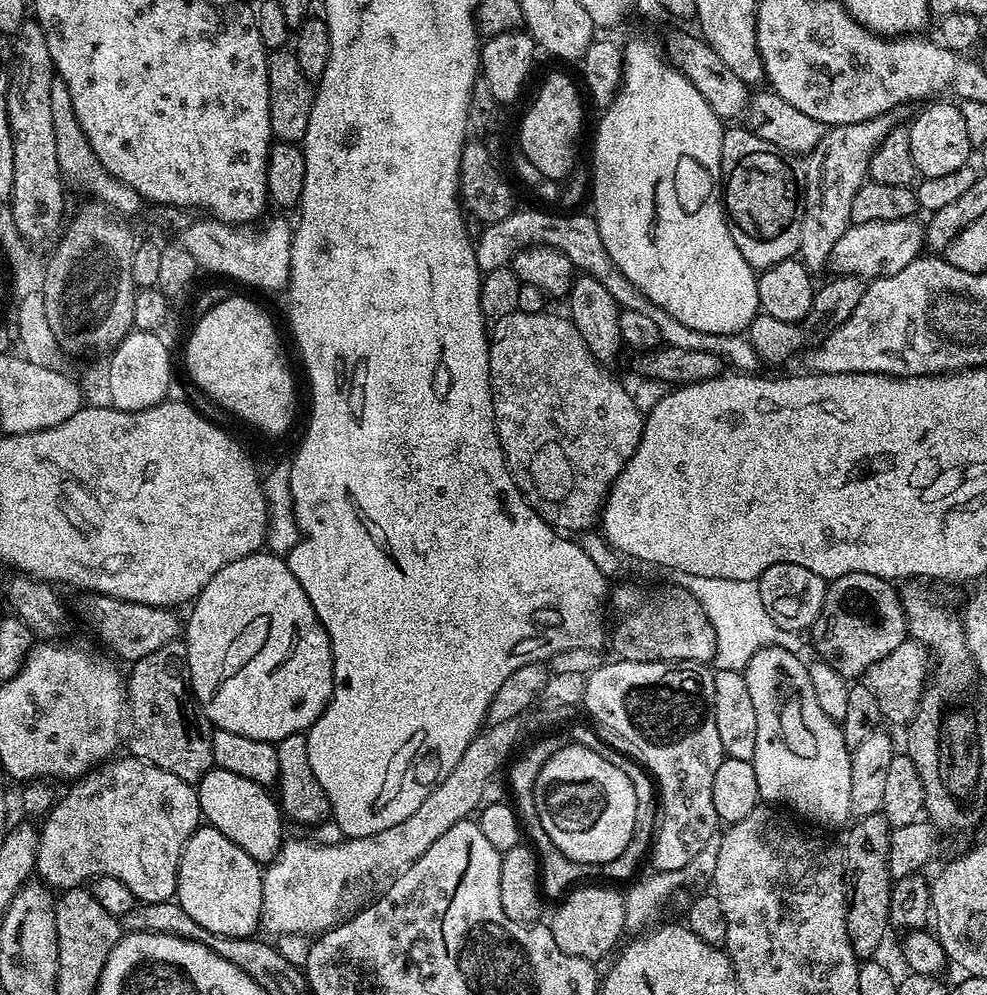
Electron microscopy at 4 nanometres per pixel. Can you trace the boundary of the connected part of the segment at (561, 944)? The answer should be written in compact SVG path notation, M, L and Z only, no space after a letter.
M577 886L559 901L560 909L553 914L550 921L552 937L554 942L558 942L558 950L583 960L599 962L616 943L621 943L620 935L625 935L626 932L624 892L615 892L612 888L615 887Z

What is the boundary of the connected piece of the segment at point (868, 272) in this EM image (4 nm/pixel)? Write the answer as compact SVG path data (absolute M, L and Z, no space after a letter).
M909 218L907 220L875 220L874 222L862 222L857 224L853 222L838 238L837 245L828 259L831 271L841 276L858 276L865 282L871 282L878 276L889 276L898 274L898 270L906 270L910 262L914 262L925 251L926 241L924 238L925 225L919 224L919 219Z

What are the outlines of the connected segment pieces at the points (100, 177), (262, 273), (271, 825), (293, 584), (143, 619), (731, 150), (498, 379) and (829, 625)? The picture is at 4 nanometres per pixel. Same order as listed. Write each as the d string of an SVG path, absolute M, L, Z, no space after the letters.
M53 79L50 86L50 115L54 122L54 146L58 149L58 166L60 174L69 185L72 184L80 192L89 192L89 197L95 198L99 203L105 204L113 213L129 218L142 207L138 190L126 186L102 162L94 150L90 150L90 142L86 142L86 134L82 134L82 126L78 126L78 114L74 114L74 102L70 102L70 90L66 90L66 82L62 79Z
M211 218L200 219L204 220L193 219L178 236L180 247L188 251L190 258L194 258L197 269L204 271L205 268L216 276L229 276L252 288L287 289L294 231L291 223L272 220L265 228L256 228L224 224Z
M212 767L196 788L196 796L200 800L201 817L211 827L222 830L230 842L242 846L250 858L254 858L261 866L271 864L279 854L280 846L286 839L284 833L285 817L280 805L267 787L250 782L250 778L242 778L239 774L230 774L230 770Z
M261 550L250 554L246 558L238 558L238 562L230 562L226 566L222 566L222 570L218 570L218 574L214 574L214 578L210 578L210 582L206 582L206 586L196 595L196 599L191 601L191 608L192 613L189 614L188 620L186 616L186 627L182 632L182 643L188 648L188 669L190 670L190 682L192 683L191 693L196 697L200 711L204 713L205 718L208 719L213 729L221 728L222 730L230 730L230 734L242 734L242 738L258 738L259 740L271 740L273 742L286 738L290 734L307 733L316 719L323 714L324 707L328 704L328 699L332 697L332 687L334 686L334 678L332 677L332 647L330 646L330 638L326 634L318 614L314 614L314 606L310 606L310 598L306 598L306 590L302 590L302 586L298 586L298 578L294 578L287 559L283 556L276 556L270 551Z
M81 591L77 596L80 597L72 604L77 618L104 642L109 653L117 652L112 654L121 661L135 662L146 658L146 654L154 654L158 646L173 643L181 635L182 620L175 616L177 613L173 609L126 602L113 596L104 596L101 592Z
M732 126L722 138L720 178L728 229L734 238L734 246L742 250L742 258L746 258L748 265L753 270L763 270L783 260L793 259L800 251L804 217L804 164L795 155L780 152L778 146L758 138L747 127Z
M517 310L514 314L506 314L502 322L491 325L490 343L488 346L488 365L490 366L490 378L492 379L492 401L494 402L494 414L496 415L496 433L500 439L500 445L504 451L504 460L517 486L522 494L530 502L532 509L557 530L563 530L568 534L580 532L583 528L595 525L600 519L600 513L604 510L604 501L608 499L608 492L616 483L618 474L622 470L636 450L638 442L644 433L645 413L640 412L638 405L632 401L632 396L607 372L605 365L590 354L586 342L582 342L582 334L573 326L567 315L551 316L551 311L545 310L538 314L526 314Z
M842 574L828 584L822 610L810 635L816 639L815 655L834 666L845 680L852 682L863 677L875 663L909 639L897 585L874 574Z

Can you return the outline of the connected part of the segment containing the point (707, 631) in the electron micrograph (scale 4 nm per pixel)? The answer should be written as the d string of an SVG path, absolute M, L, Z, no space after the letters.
M679 584L673 586L616 585L610 592L614 608L612 644L619 659L652 663L708 664L716 656L717 635L701 603Z

